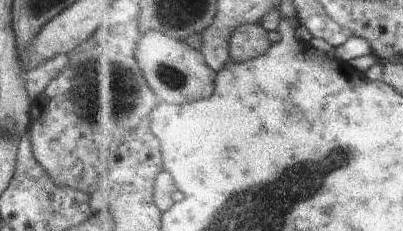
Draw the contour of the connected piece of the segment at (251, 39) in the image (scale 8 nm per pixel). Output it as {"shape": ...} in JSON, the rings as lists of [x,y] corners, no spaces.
{"shape":[[[261,23],[243,25],[233,35],[233,61],[237,63],[245,63],[249,59],[261,57],[269,49],[271,49],[271,37]]]}

